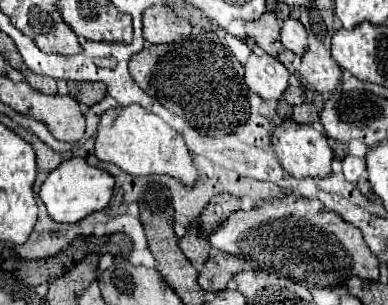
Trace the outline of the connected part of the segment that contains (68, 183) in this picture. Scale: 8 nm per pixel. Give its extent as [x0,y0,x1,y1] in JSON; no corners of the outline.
[40,159,114,223]

